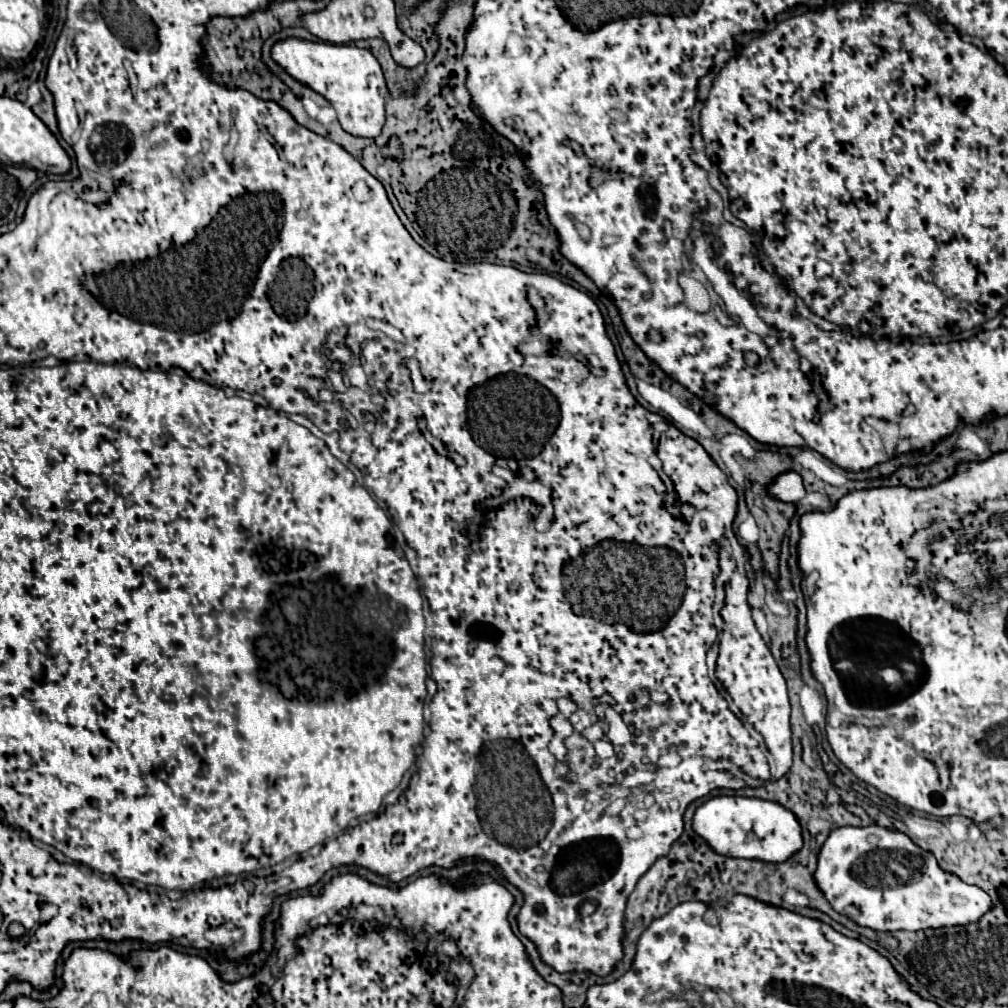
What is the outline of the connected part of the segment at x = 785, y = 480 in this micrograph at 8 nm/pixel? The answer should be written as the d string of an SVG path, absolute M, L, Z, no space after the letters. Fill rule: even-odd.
M785 471L779 473L769 485L767 485L767 493L771 497L775 497L777 501L783 503L797 503L805 497L805 487L803 487L803 479L799 473L795 471Z

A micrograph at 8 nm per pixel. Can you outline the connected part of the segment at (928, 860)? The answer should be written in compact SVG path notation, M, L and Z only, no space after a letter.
M877 825L831 831L817 855L813 881L837 913L873 931L965 925L977 921L991 907L985 891L941 871L937 859L913 845L907 835Z

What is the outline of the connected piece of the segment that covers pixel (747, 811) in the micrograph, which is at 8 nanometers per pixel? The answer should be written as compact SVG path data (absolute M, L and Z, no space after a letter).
M713 797L697 807L693 831L719 855L783 863L801 849L801 827L791 811L753 797Z

